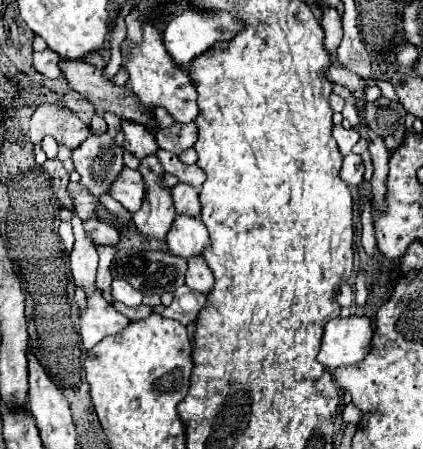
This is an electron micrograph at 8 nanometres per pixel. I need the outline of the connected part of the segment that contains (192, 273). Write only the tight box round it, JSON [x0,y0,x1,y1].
[187,256,213,294]

